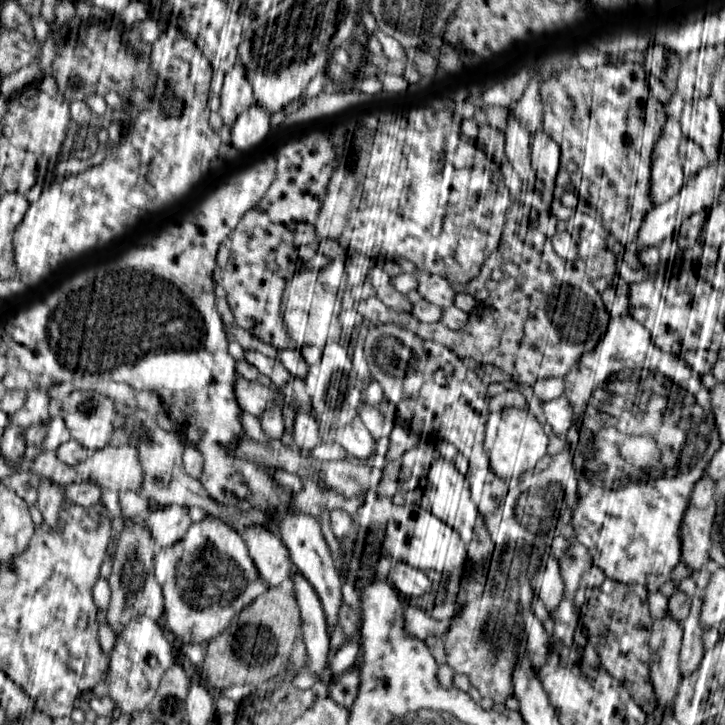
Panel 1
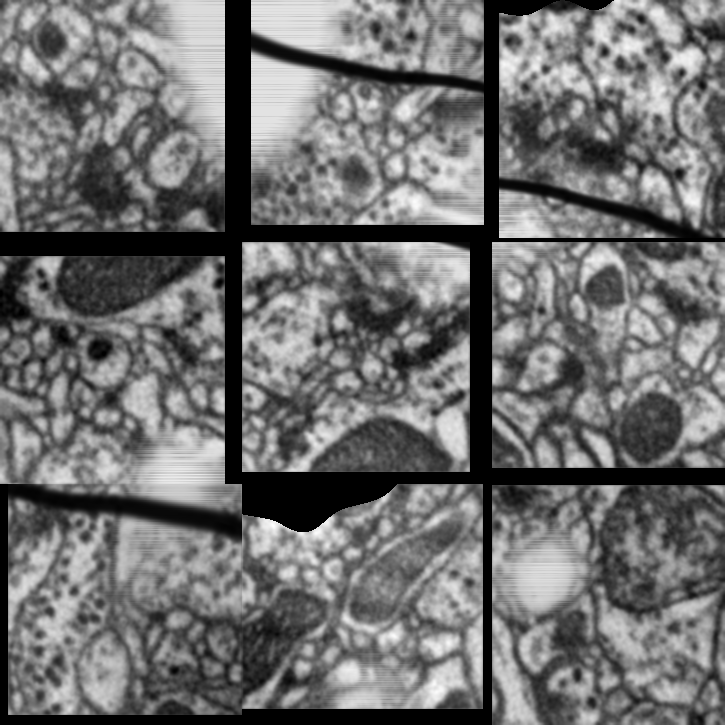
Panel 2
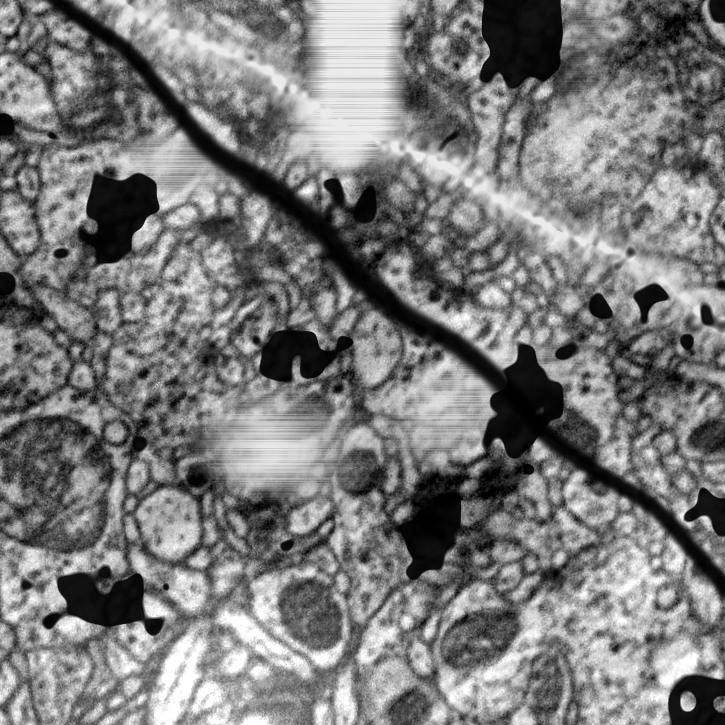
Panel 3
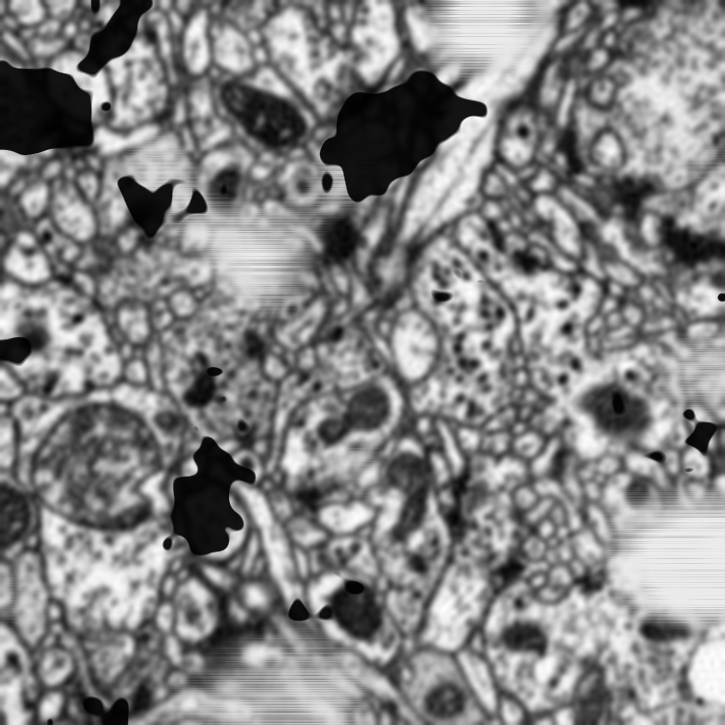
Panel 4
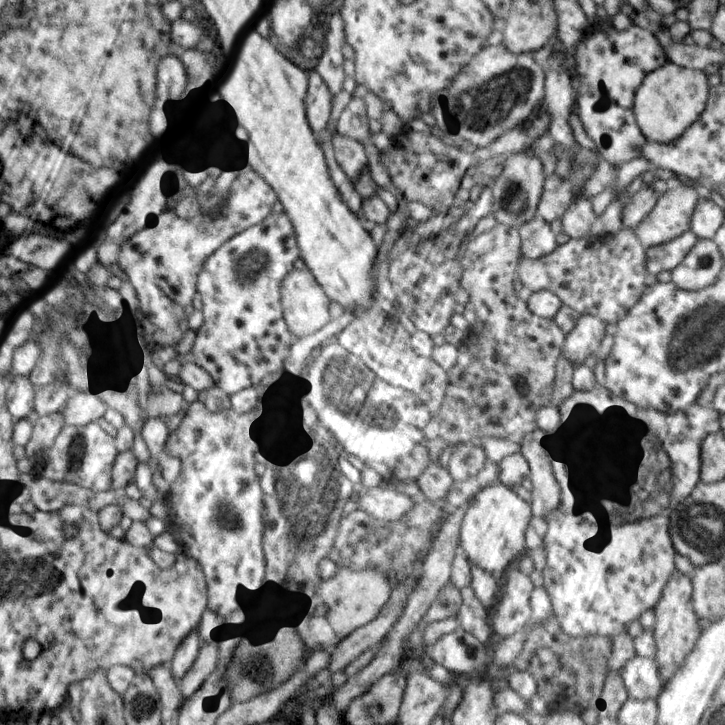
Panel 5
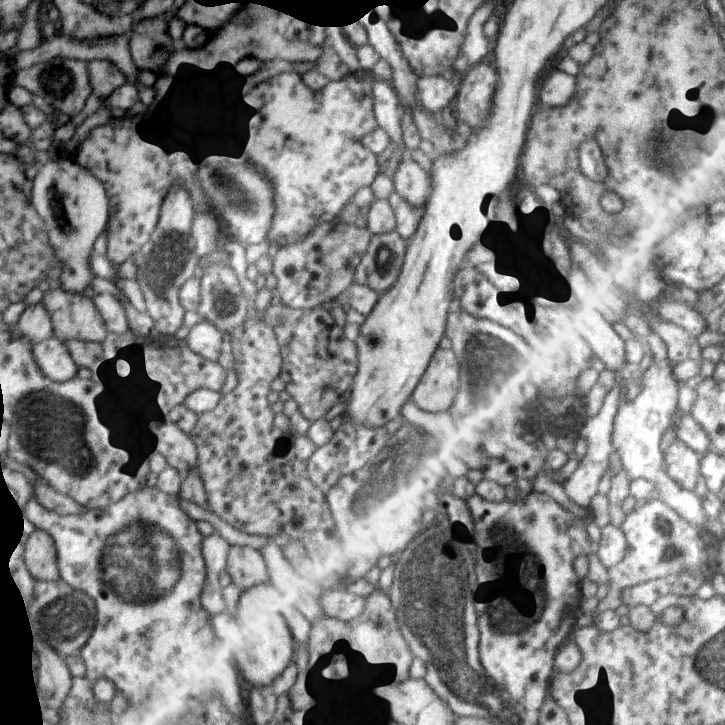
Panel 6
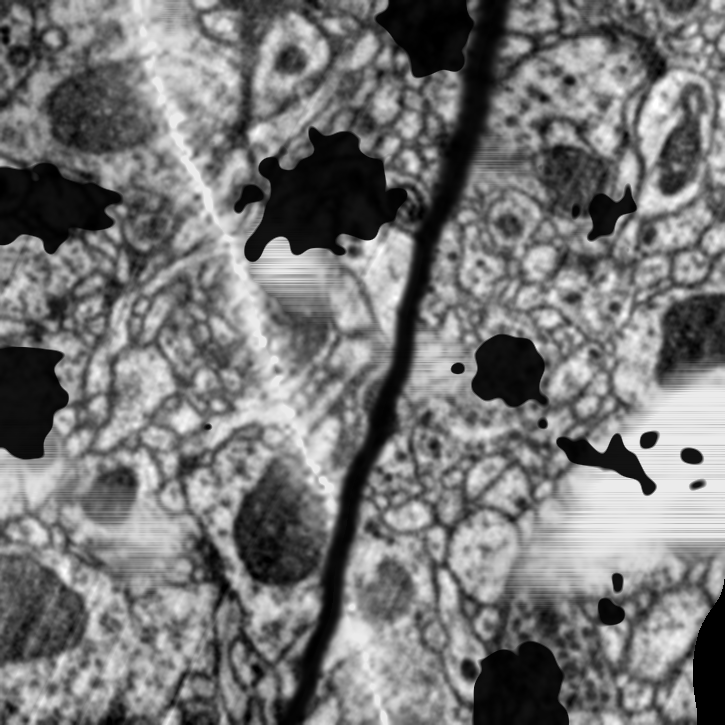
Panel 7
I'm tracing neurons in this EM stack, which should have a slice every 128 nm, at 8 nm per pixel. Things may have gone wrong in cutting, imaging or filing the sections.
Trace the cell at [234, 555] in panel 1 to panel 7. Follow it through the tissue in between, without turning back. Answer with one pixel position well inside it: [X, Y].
[34, 635]

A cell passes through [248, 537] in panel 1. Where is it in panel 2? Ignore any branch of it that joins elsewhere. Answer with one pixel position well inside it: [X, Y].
[547, 452]

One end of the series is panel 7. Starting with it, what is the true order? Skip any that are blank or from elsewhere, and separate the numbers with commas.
7, 6, 5, 4, 3, 2, 1

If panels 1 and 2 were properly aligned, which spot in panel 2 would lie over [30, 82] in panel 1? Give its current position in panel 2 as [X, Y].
[509, 200]

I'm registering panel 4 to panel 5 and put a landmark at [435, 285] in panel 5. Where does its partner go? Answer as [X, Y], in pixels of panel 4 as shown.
[288, 301]

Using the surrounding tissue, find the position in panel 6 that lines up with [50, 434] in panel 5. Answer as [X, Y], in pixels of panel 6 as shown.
[693, 517]

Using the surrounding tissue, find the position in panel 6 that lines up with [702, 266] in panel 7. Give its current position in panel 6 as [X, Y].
[45, 358]

